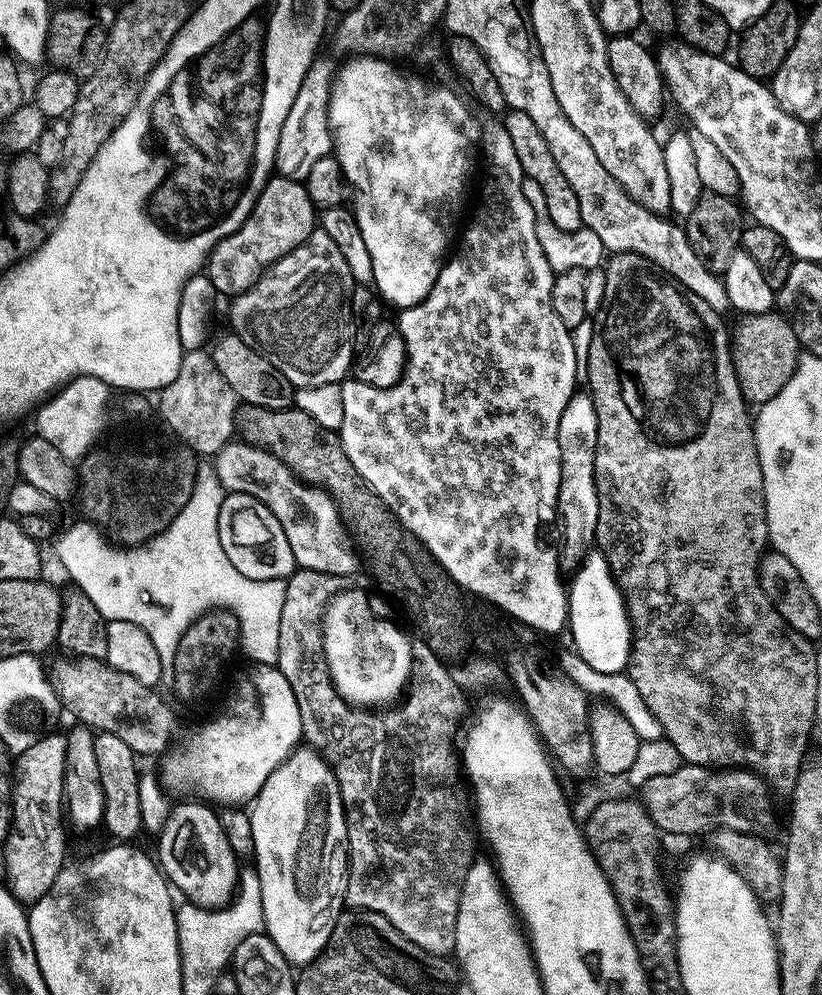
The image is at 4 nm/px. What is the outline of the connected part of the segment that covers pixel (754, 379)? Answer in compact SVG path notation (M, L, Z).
M779 311L763 312L757 316L744 316L740 326L740 341L735 341L732 361L740 379L740 389L749 405L759 406L770 402L800 364L802 349L792 323Z

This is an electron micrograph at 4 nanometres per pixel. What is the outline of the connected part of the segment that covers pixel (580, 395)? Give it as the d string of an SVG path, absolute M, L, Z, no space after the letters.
M587 391L573 392L562 422L558 422L558 450L560 451L560 485L556 515L558 524L588 524L598 526L598 490L594 478L594 454L598 446L598 414L596 403Z

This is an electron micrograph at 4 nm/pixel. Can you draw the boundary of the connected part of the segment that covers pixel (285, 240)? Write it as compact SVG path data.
M273 174L264 183L260 197L251 214L242 222L234 234L227 236L208 254L206 275L215 286L217 293L235 297L237 292L245 292L278 258L290 254L312 233L318 224L318 209L312 203L307 187L289 176Z

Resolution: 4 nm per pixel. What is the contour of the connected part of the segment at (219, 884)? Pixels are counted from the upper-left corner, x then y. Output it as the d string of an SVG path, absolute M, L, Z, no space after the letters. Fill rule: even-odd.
M177 803L171 809L168 820L158 833L158 864L177 893L200 900L203 905L216 906L231 901L237 891L238 858L219 824L217 813L204 804Z

